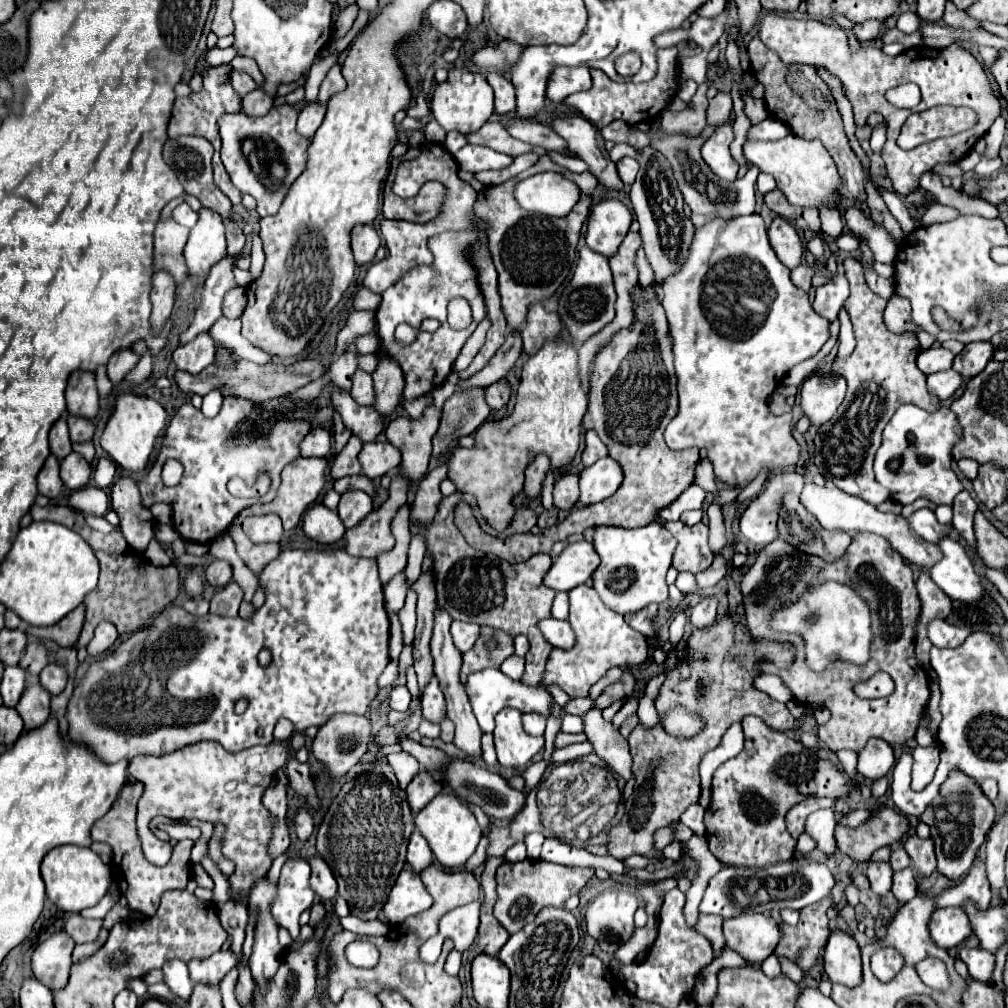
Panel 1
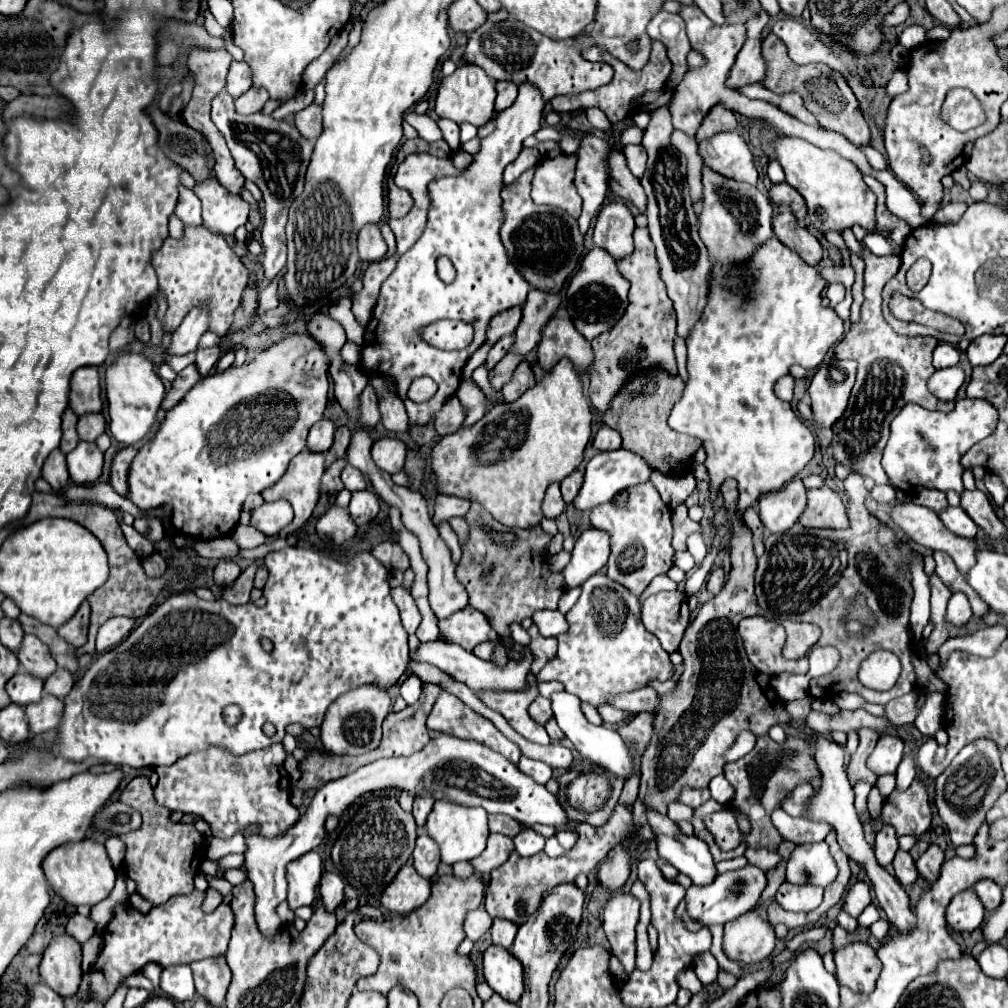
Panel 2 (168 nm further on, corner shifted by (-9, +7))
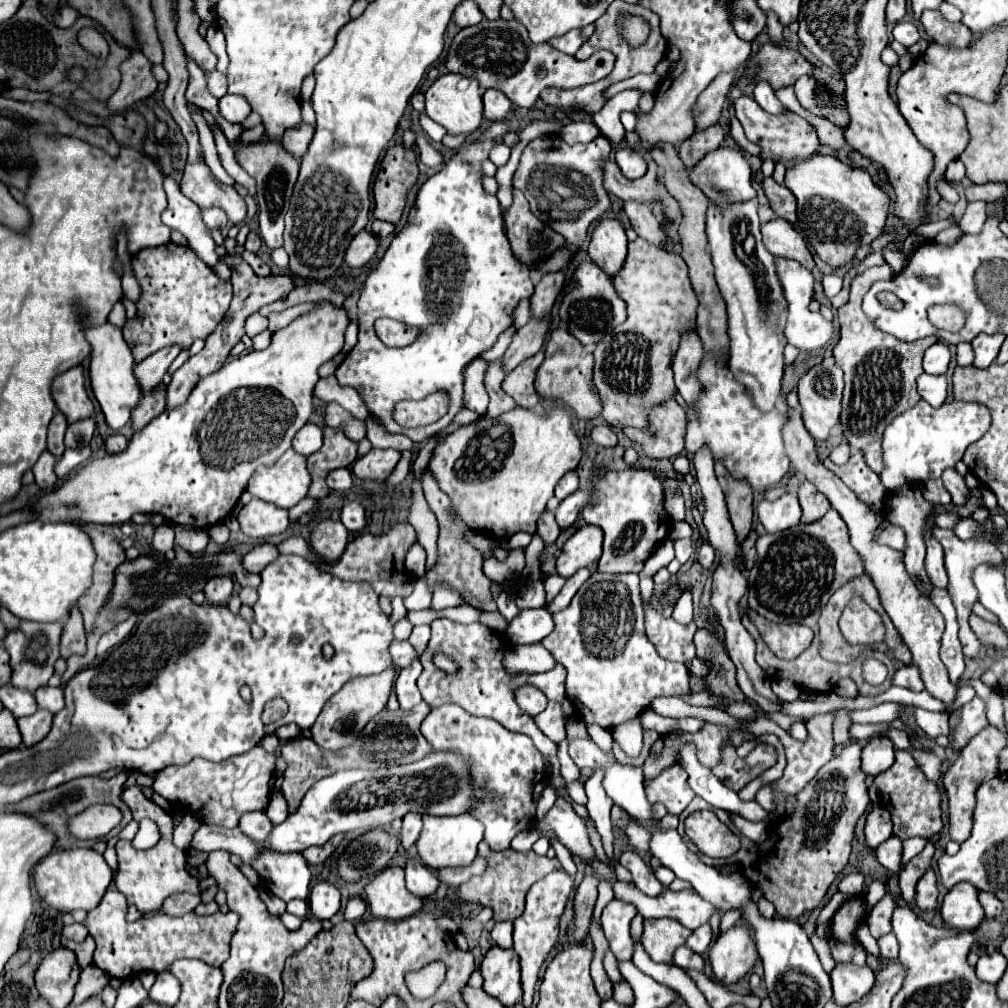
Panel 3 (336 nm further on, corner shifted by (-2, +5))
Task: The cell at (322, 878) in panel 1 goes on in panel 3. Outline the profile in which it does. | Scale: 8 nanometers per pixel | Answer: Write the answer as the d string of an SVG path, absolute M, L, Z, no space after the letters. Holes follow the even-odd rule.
M319 881L309 895L309 911L315 919L325 921L331 919L341 909L341 893L335 885L327 881Z

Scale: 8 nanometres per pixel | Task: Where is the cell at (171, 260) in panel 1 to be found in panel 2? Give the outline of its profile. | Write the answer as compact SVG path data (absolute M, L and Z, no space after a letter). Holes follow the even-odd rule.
M186 227L186 233L182 239L168 237L164 245L152 253L152 267L158 275L158 289L166 295L166 317L164 317L164 333L174 333L178 325L184 321L184 317L190 313L190 309L204 305L208 309L210 325L208 331L216 333L218 337L224 337L232 325L232 313L236 311L236 305L240 305L240 297L244 291L244 285L248 283L248 269L242 265L240 257L226 245L224 237L208 233L204 227Z

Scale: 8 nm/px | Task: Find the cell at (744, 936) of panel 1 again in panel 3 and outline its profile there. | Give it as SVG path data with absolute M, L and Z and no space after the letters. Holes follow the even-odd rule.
M735 925L719 933L717 941L709 949L709 961L715 977L729 985L753 971L759 961L755 939L747 925Z

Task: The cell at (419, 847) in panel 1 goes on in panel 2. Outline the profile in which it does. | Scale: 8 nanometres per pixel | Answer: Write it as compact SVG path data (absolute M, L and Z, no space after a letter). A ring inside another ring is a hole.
M420 833L420 837L416 839L416 849L412 853L412 859L414 859L414 869L422 877L426 879L436 877L436 871L440 865L440 849L426 833Z

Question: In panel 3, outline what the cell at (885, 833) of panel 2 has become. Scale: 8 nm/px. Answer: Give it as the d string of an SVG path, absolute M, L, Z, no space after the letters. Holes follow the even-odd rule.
M873 805L873 811L867 815L865 823L865 843L875 851L883 841L891 837L891 817L881 805Z

